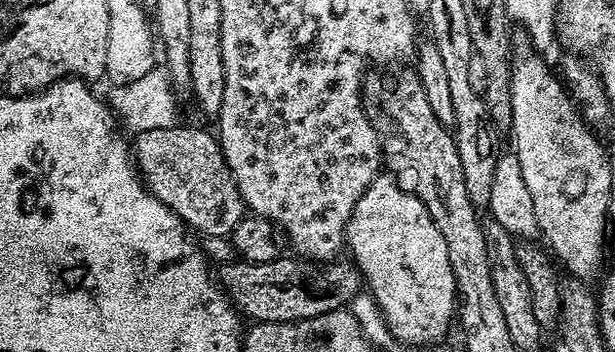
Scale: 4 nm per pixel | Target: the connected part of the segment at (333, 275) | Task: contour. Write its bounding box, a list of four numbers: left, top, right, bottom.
[217,257,361,323]

